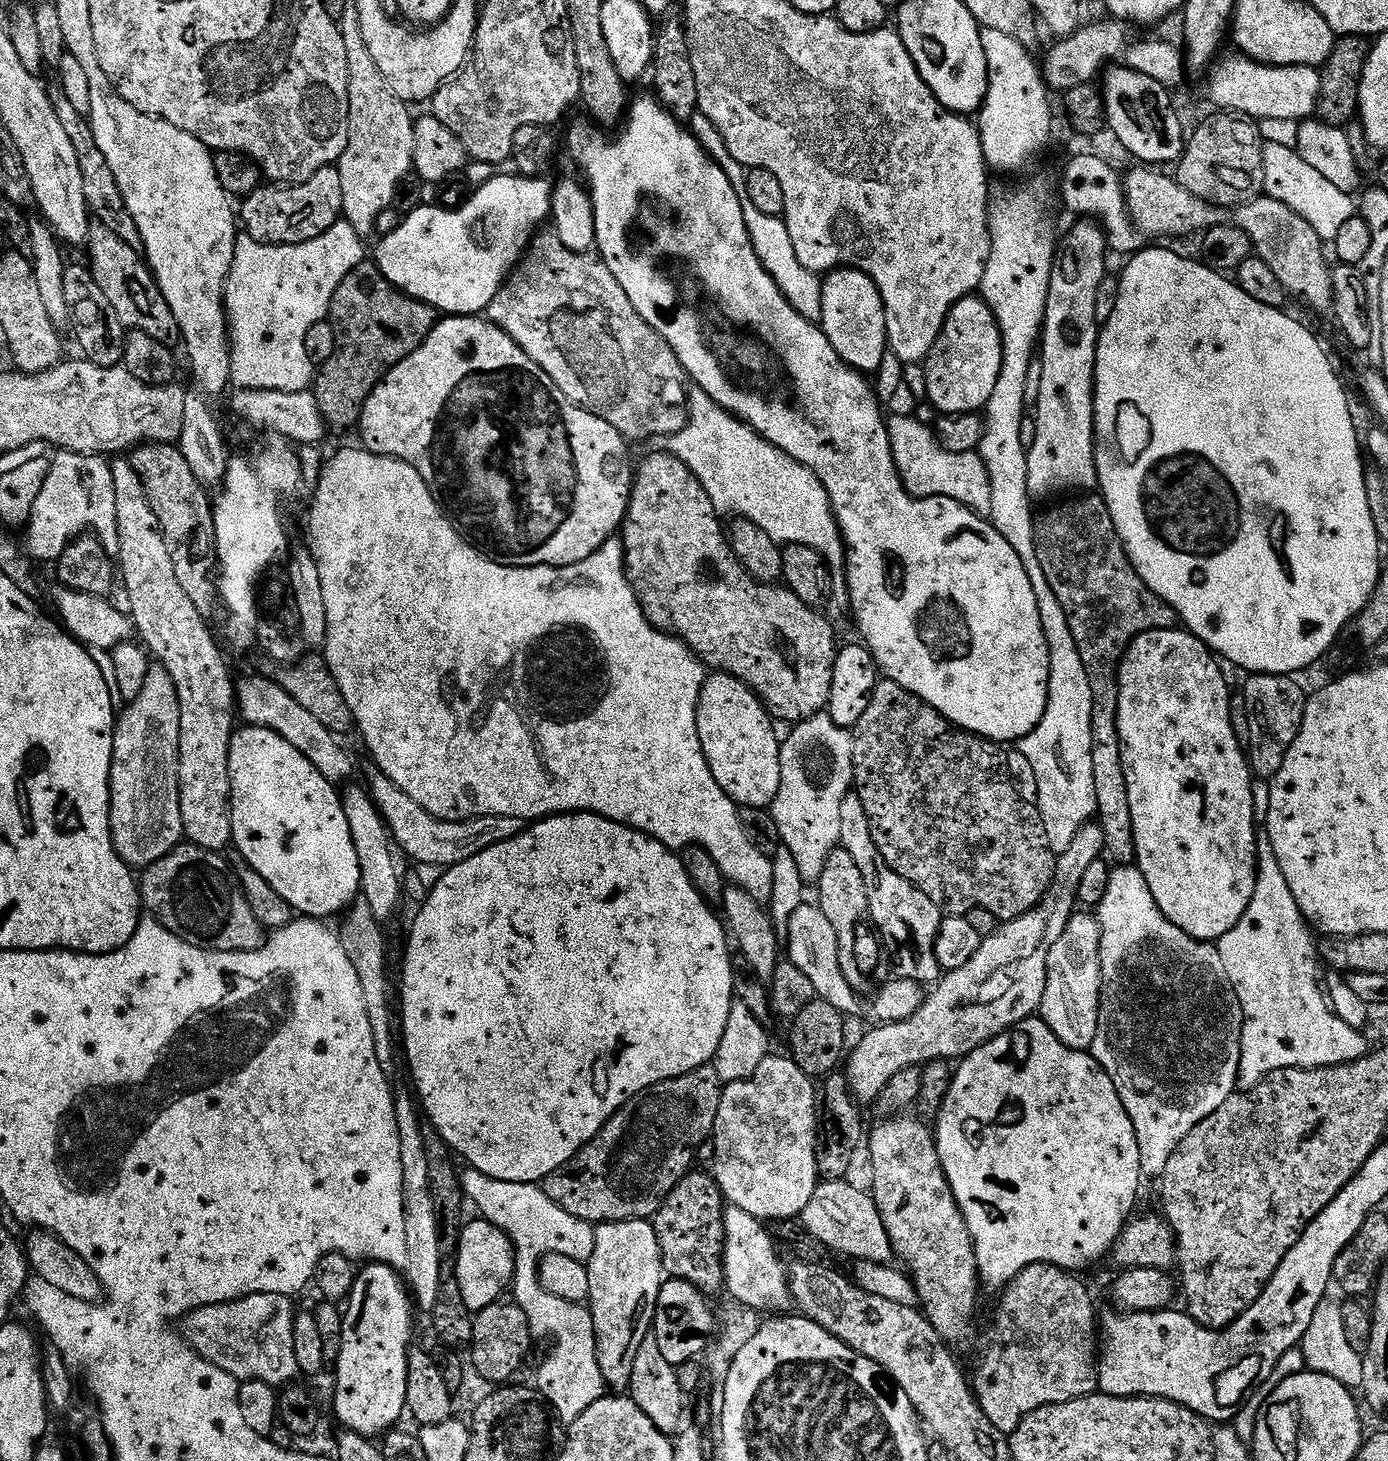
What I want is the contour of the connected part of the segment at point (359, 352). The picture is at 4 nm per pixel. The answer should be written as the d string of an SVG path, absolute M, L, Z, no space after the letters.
M365 262L359 264L352 273L334 290L332 304L328 308L328 320L336 335L334 354L324 364L319 365L314 376L314 391L320 413L324 416L324 423L329 429L344 432L347 428L355 429L360 419L360 411L370 398L372 391L380 385L387 372L398 362L402 362L436 329L438 313L426 302L415 300L399 292L380 271L375 263Z

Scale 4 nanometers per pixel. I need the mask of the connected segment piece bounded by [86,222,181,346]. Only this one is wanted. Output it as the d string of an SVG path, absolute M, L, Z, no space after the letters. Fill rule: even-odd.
M99 222L93 223L88 229L87 248L89 260L87 260L87 263L90 265L93 278L98 286L102 288L103 293L106 294L107 301L113 306L114 313L124 324L125 329L150 334L150 338L158 338L158 342L169 346L179 345L181 343L180 327L176 325L174 314L166 306L166 300L162 298L160 288L156 285L156 280L148 269L143 255L126 242L122 242L122 238L118 238L118 234L114 230L110 230Z

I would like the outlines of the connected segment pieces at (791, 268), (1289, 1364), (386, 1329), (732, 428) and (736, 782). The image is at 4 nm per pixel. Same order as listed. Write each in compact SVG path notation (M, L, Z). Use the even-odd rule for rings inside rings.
M699 114L693 116L690 121L690 131L696 137L698 143L706 149L711 160L723 170L726 178L730 178L730 186L734 186L738 198L742 200L742 214L752 239L752 249L760 256L764 269L772 275L774 282L790 302L790 306L794 306L794 310L798 310L798 314L802 314L802 318L813 322L820 321L822 318L822 290L820 284L817 277L813 275L814 273L806 270L798 262L798 256L794 254L794 242L790 242L790 230L784 225L783 219L770 214L762 214L762 210L756 209L754 202L748 200L746 194L748 173L744 165L739 164L734 158L734 154L730 154L730 150L726 150L726 142L722 138L718 126L714 126L714 122L710 122L710 118Z
M1326 1298L1318 1304L1314 1310L1313 1321L1306 1330L1306 1334L1300 1343L1300 1349L1295 1348L1288 1351L1282 1356L1278 1364L1271 1372L1271 1376L1266 1380L1259 1389L1250 1395L1243 1408L1241 1408L1236 1419L1232 1422L1232 1427L1243 1442L1250 1444L1256 1433L1257 1416L1262 1410L1262 1406L1270 1398L1270 1394L1274 1392L1286 1379L1293 1377L1294 1374L1302 1373L1307 1369L1309 1371L1326 1374L1328 1377L1334 1378L1338 1382L1342 1382L1347 1388L1358 1390L1363 1379L1363 1355L1351 1349L1350 1342L1347 1341L1346 1330L1343 1328L1343 1315L1341 1303L1333 1298ZM1304 1358L1307 1364L1304 1364Z
M365 1263L356 1273L346 1307L342 1312L342 1346L334 1366L336 1389L332 1392L332 1408L341 1429L380 1438L399 1425L396 1423L408 1407L406 1386L414 1304L397 1269Z
M696 390L689 395L686 426L680 432L667 437L666 444L667 451L677 456L699 478L700 485L706 490L714 510L721 517L754 522L754 526L766 530L772 541L781 546L810 546L823 556L825 564L830 566L833 573L845 571L844 538L836 525L832 503L820 479L809 468L790 458L790 454L778 450L778 446L774 446L770 441L763 440L748 424L737 420L722 406L715 404L704 392Z
M713 671L700 691L696 725L714 782L740 808L771 809L782 782L782 740L776 737L777 725L759 696L727 672Z

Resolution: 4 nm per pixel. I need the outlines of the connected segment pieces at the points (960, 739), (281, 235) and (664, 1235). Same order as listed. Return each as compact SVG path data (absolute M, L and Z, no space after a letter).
M887 678L877 683L872 692L870 706L866 706L866 714L856 724L852 738L852 778L854 791L862 798L862 806L866 806L866 814L870 822L870 834L874 838L874 846L882 854L888 866L902 878L906 878L914 886L918 886L929 898L948 908L952 914L965 914L972 908L988 908L1001 921L1015 920L1024 916L1033 908L1040 905L1040 899L1051 886L1052 875L1055 872L1057 853L1053 852L1044 837L1044 823L1040 817L1040 810L1035 803L1020 800L1020 792L1012 785L1008 772L1004 769L1004 756L1000 753L1001 745L983 736L976 736L956 727L942 715L934 710L925 700L920 700L913 692L907 692Z
M333 166L331 168L323 168L318 170L318 174L314 174L306 182L301 184L294 184L291 186L268 186L272 188L266 188L266 186L260 186L256 191L249 193L243 197L242 203L244 205L239 205L238 208L238 220L242 225L243 231L250 238L254 238L259 244L301 244L302 242L310 242L312 240L313 234L319 234L330 230L330 226L334 226L337 220L341 219L342 216L342 178L340 174L339 167Z
M699 1170L681 1178L678 1186L656 1211L654 1223L658 1234L664 1271L673 1280L685 1280L699 1292L713 1294L724 1288L724 1209L726 1201L715 1179Z

